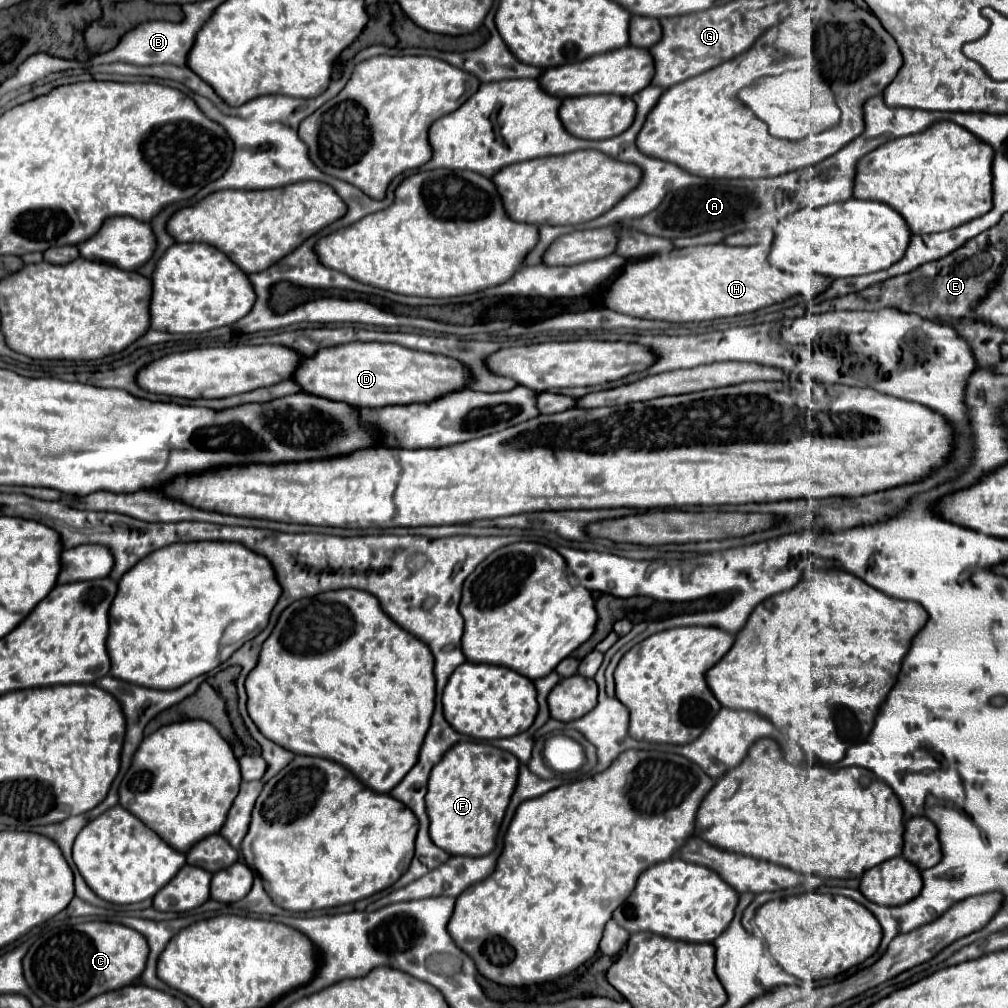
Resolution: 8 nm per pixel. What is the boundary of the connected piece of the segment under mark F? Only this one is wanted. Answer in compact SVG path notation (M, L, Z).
M460 741L432 769L426 793L426 813L430 817L432 841L450 855L486 855L494 849L494 839L516 787L520 761L498 747L474 741Z

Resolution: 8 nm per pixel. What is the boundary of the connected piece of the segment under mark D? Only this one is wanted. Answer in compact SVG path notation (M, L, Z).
M352 341L318 349L312 357L306 357L306 363L298 367L298 375L294 375L292 381L308 395L342 401L354 407L384 407L434 401L438 395L464 387L470 381L470 375L462 363L444 355L412 351L396 343Z

